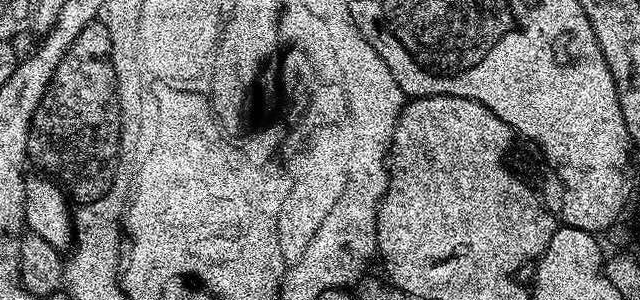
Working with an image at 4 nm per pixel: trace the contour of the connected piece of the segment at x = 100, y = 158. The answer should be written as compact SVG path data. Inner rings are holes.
M95 21L80 29L80 37L72 41L72 49L60 57L56 73L46 87L44 97L36 109L28 133L29 162L34 163L39 172L45 173L62 189L75 204L91 203L114 184L116 172L114 166L120 163L122 150L122 118L118 108L118 98L111 88L112 40L108 35L105 22Z

